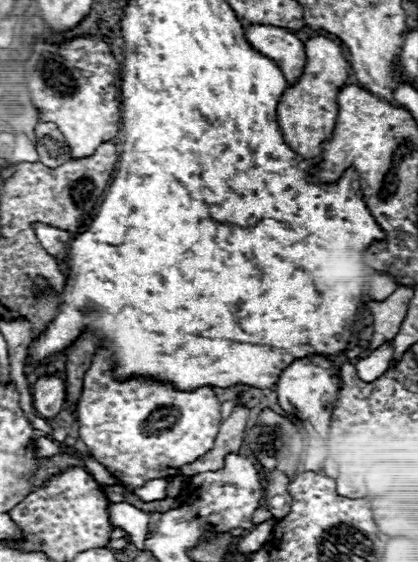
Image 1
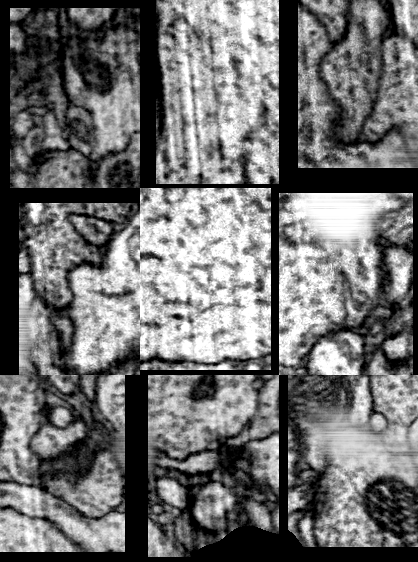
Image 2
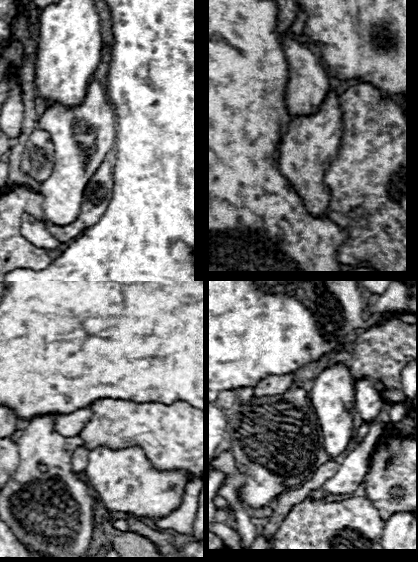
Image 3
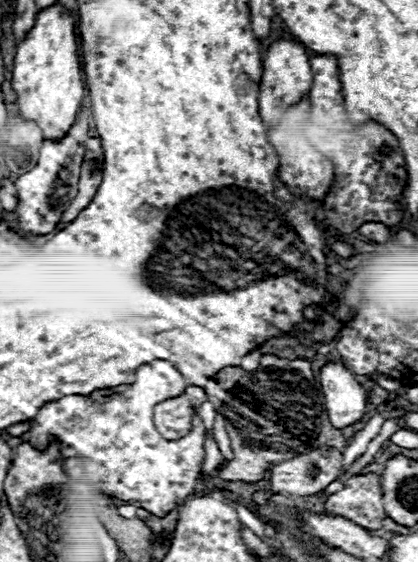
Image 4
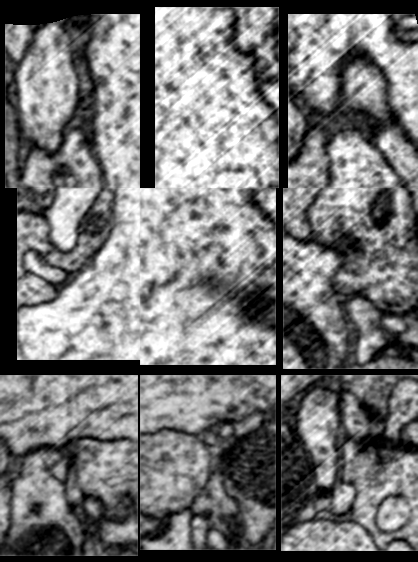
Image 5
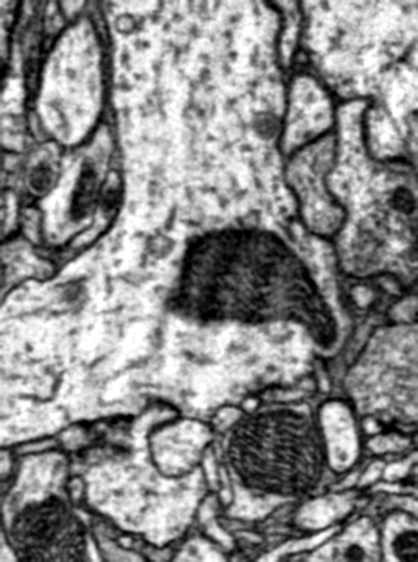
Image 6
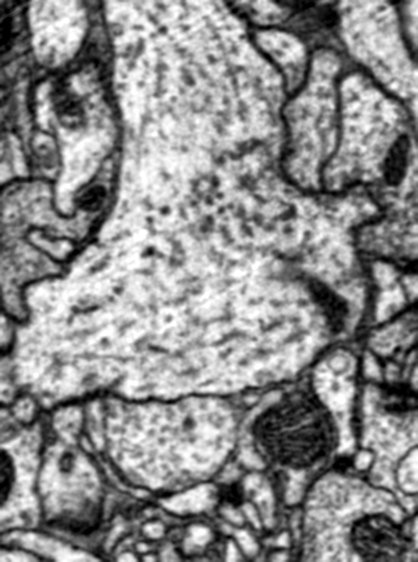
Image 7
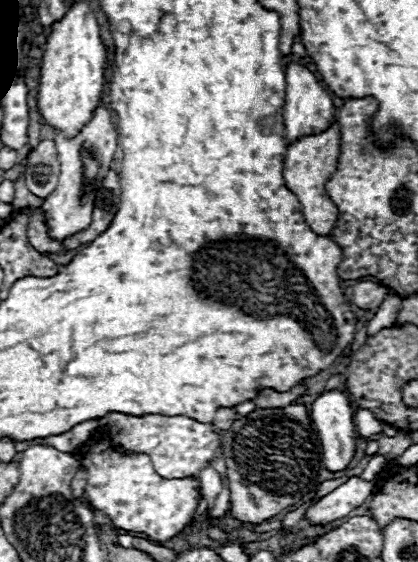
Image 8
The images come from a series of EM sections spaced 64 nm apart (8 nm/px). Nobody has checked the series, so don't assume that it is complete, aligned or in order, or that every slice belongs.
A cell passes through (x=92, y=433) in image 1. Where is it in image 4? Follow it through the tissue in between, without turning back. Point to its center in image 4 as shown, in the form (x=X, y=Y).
(x=173, y=419)

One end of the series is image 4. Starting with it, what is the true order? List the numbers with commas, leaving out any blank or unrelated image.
4, 6, 8, 3, 5, 7, 2, 1

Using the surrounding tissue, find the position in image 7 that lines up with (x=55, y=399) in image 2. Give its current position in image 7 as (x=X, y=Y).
(x=60, y=442)

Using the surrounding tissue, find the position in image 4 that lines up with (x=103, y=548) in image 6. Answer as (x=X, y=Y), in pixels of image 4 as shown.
(x=108, y=518)

